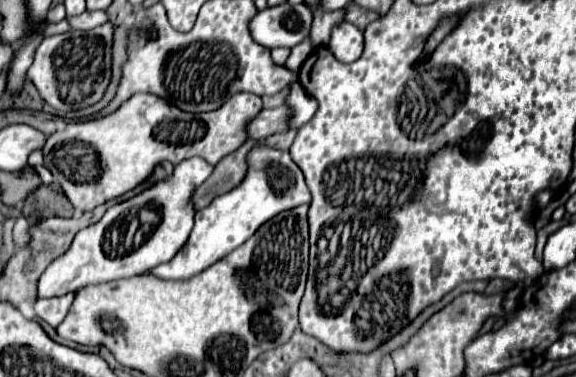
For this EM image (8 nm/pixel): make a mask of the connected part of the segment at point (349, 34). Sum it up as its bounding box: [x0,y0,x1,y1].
[329,21,363,63]

